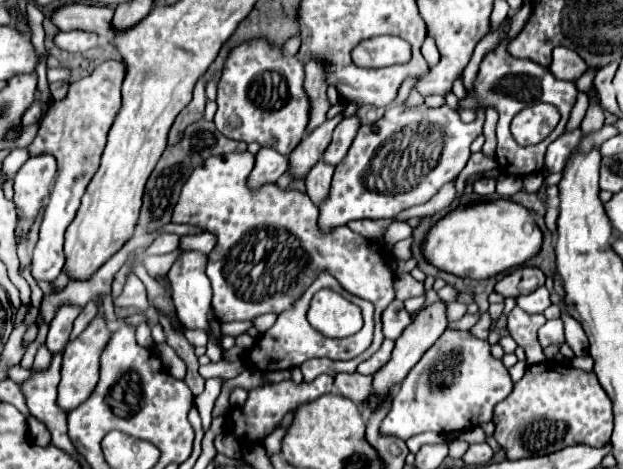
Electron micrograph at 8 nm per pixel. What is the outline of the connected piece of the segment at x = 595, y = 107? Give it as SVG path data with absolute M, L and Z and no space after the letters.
M591 86L587 90L587 96L589 96L589 108L587 108L587 114L585 114L583 122L581 122L583 134L601 130L601 126L603 126L603 108L601 108L601 100L599 100L597 90Z

